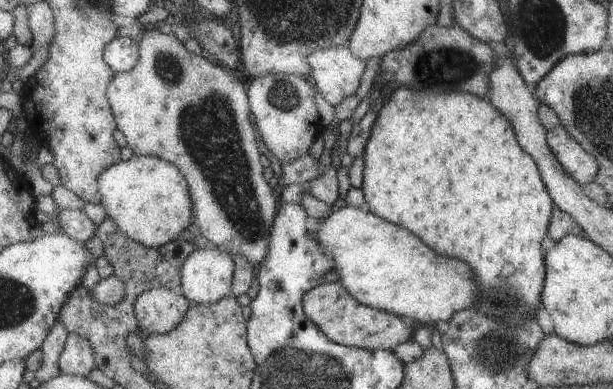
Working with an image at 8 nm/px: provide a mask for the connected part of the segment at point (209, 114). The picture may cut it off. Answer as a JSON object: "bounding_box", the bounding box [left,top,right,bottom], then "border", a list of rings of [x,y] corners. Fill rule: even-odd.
{"bounding_box":[108,26,279,265],"border":[[[154,26],[144,30],[140,42],[141,57],[130,72],[116,75],[108,89],[119,136],[134,155],[160,157],[174,163],[187,179],[195,206],[194,224],[203,237],[232,255],[242,253],[252,265],[262,265],[271,248],[271,229],[279,215],[278,197],[264,177],[256,129],[250,121],[251,102],[244,87],[244,75],[222,64],[215,65],[203,54],[190,53],[173,35],[164,35]]]}

